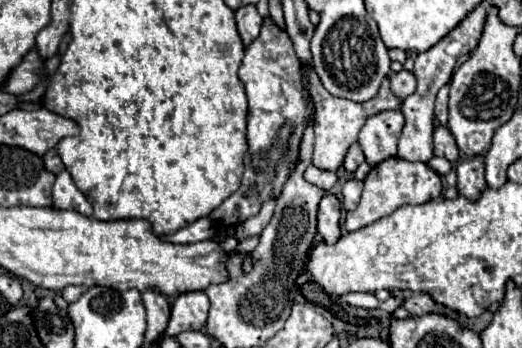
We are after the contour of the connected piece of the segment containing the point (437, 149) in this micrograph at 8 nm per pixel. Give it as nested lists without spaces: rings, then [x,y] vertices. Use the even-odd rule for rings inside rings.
[[[435,127],[433,131],[433,153],[437,157],[445,157],[451,163],[459,159],[459,151],[457,151],[457,143],[453,139],[453,135],[449,133],[447,127]]]

